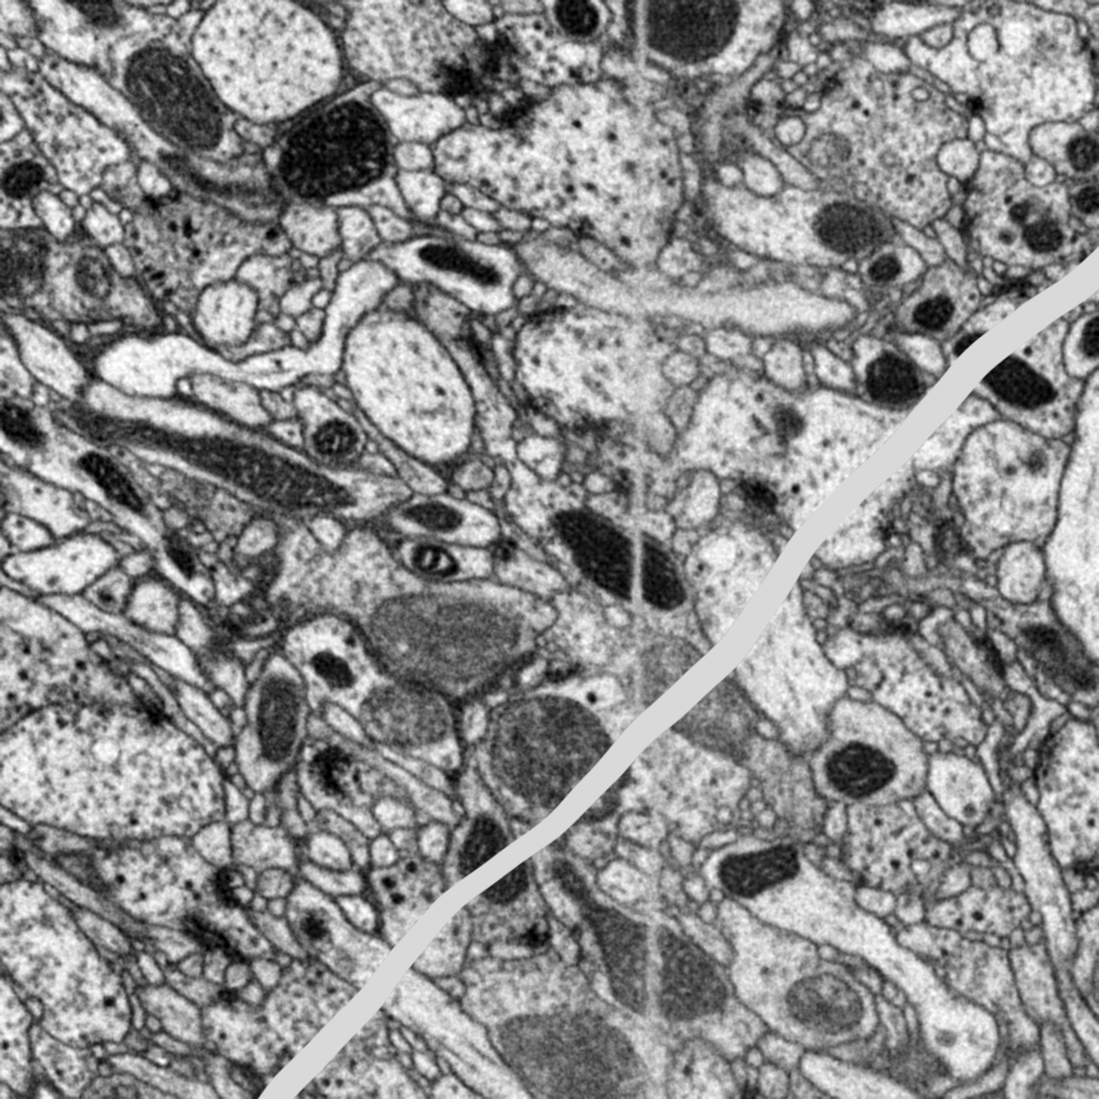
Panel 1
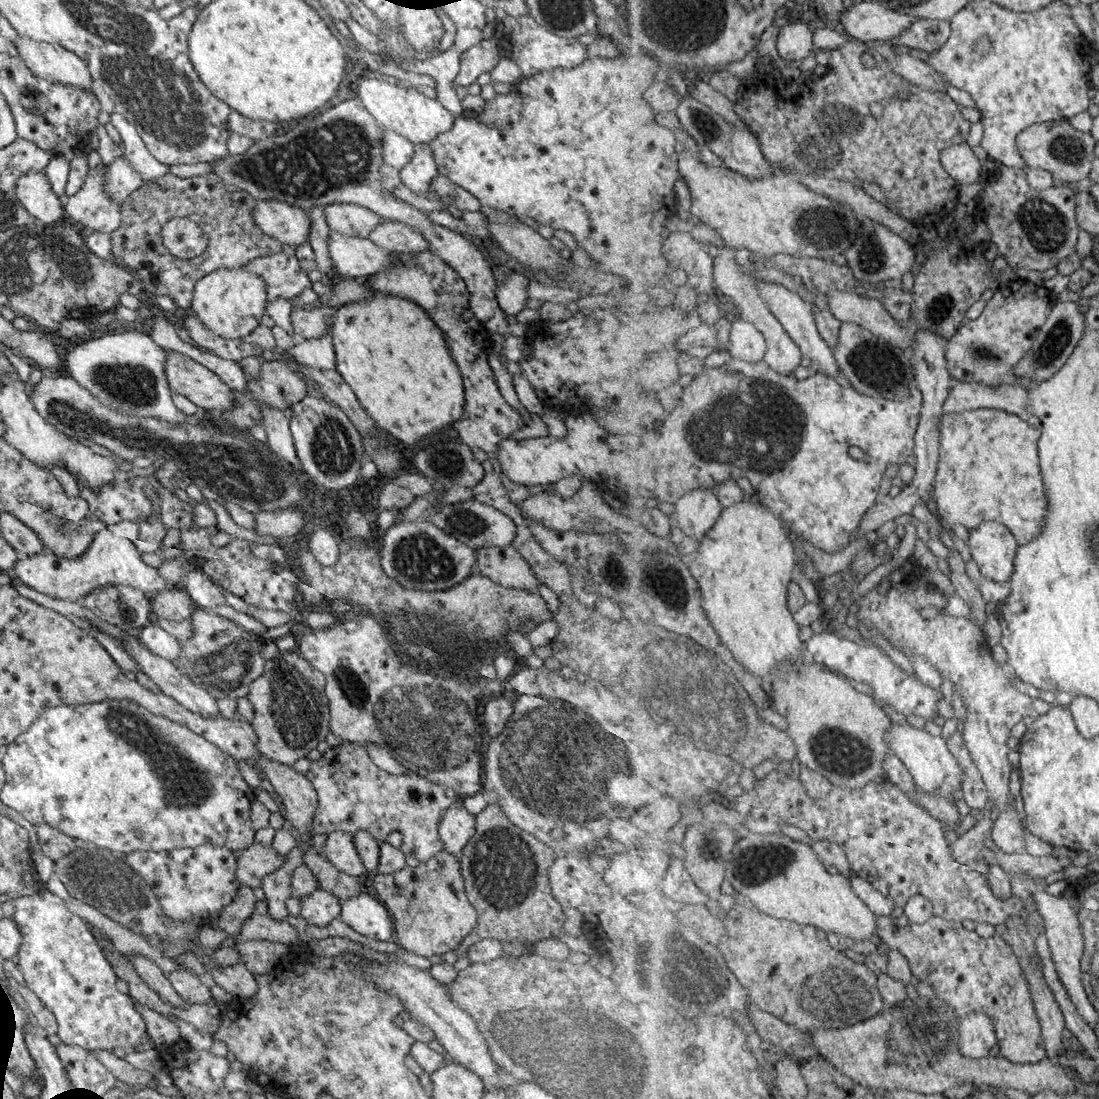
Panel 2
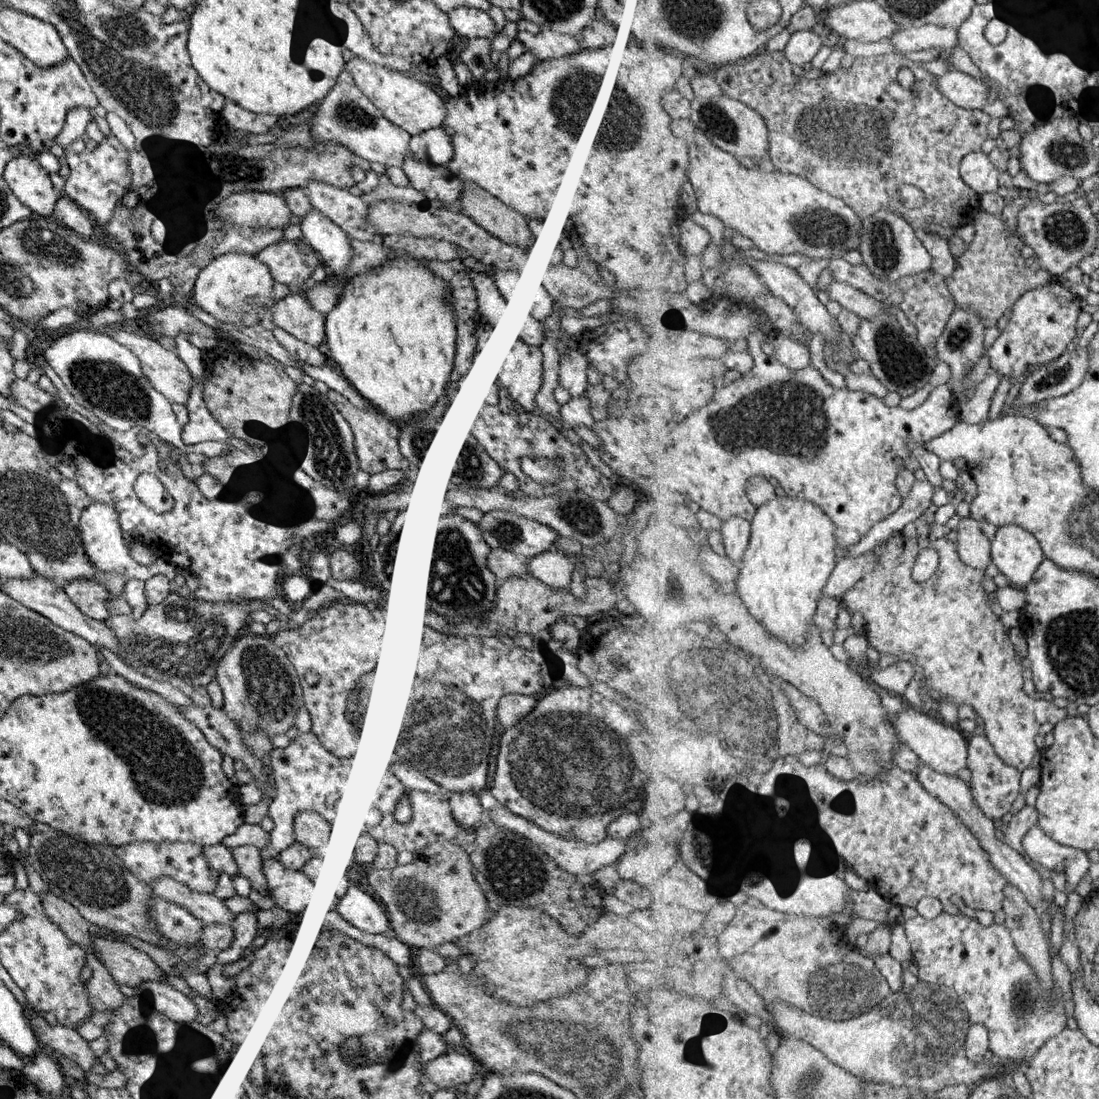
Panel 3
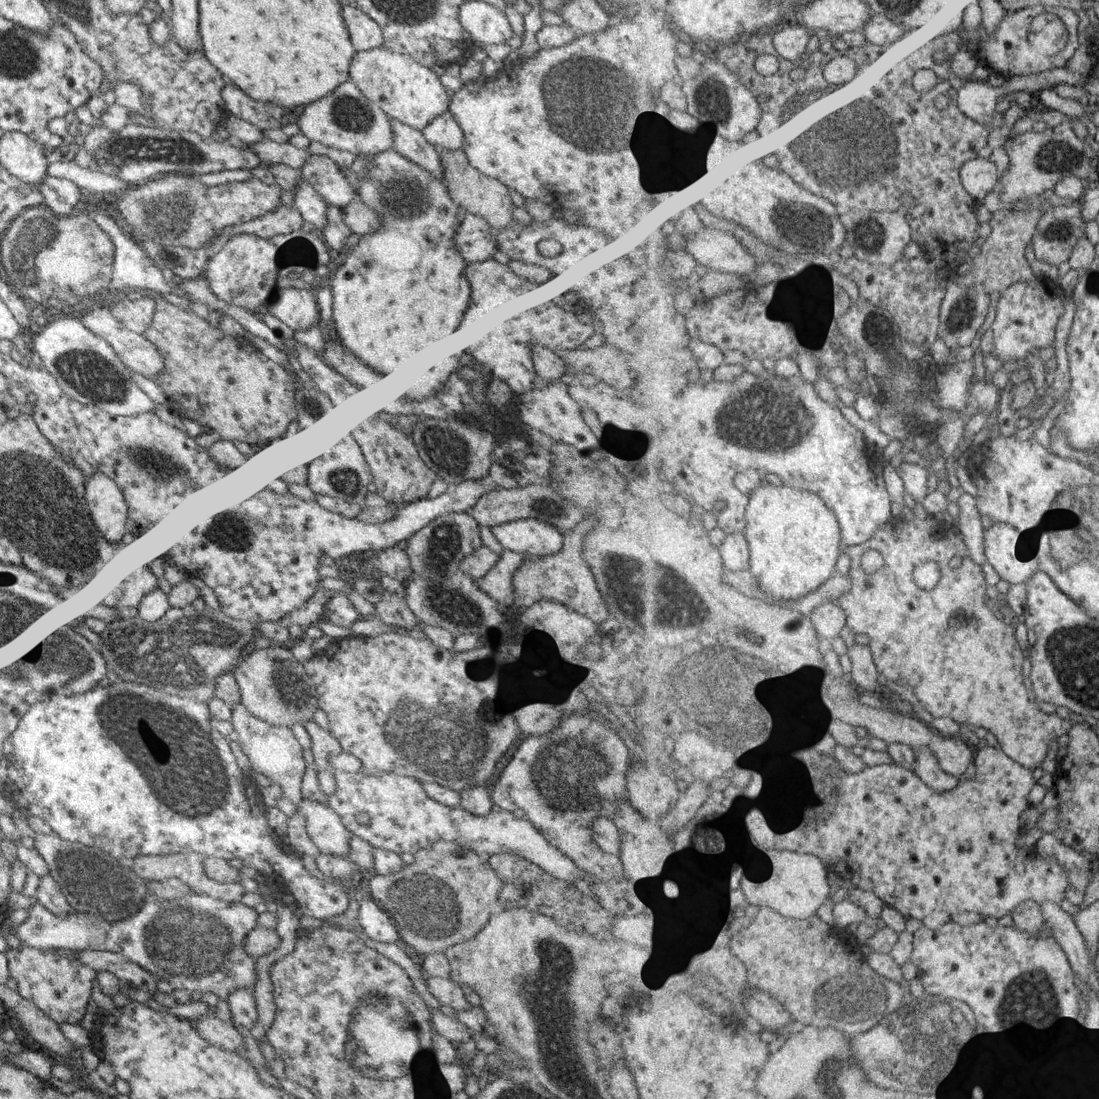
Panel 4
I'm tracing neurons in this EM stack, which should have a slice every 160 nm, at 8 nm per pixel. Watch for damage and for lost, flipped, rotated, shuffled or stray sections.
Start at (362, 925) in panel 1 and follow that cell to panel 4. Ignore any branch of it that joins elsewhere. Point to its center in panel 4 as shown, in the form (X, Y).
(376, 925)

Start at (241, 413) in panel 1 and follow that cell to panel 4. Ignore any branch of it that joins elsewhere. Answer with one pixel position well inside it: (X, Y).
(139, 355)

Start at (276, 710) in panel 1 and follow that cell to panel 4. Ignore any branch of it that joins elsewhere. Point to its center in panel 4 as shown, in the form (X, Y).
(273, 687)

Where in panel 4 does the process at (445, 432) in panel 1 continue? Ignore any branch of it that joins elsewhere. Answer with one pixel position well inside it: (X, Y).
(402, 290)

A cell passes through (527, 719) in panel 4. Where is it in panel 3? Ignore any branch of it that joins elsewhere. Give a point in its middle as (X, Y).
(511, 709)

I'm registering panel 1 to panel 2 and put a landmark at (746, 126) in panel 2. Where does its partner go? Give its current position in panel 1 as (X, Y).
(753, 126)

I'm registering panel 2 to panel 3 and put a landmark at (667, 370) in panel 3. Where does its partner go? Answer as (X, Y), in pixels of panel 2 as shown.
(643, 361)

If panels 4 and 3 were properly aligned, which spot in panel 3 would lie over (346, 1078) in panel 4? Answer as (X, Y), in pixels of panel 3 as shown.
(342, 1067)

